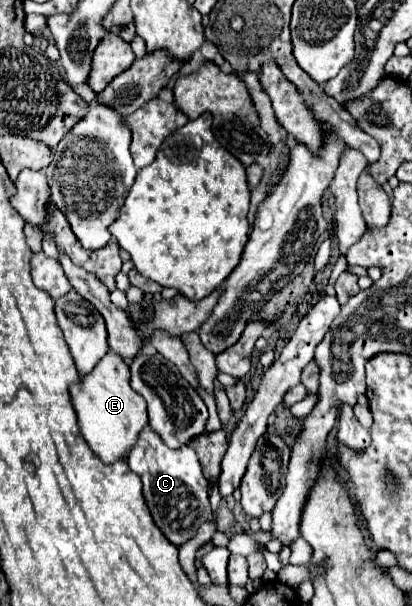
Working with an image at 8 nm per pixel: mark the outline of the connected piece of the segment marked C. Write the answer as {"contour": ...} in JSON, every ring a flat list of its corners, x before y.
{"contour":[[148,426,144,428,136,448,132,448,132,452,128,454,128,464,142,478,144,498,154,518,154,524,174,546,188,542,196,534,198,526,208,516,212,516,208,504,208,482,202,474,198,456,190,446,180,446,172,450]]}

